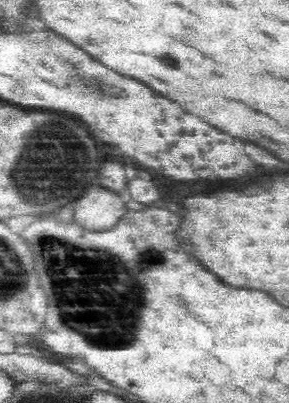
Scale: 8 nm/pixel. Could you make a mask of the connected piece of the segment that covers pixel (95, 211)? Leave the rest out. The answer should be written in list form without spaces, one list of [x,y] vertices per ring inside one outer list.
[[[91,188],[73,204],[73,218],[70,222],[89,232],[109,230],[127,211],[125,200],[126,197],[105,189]]]

